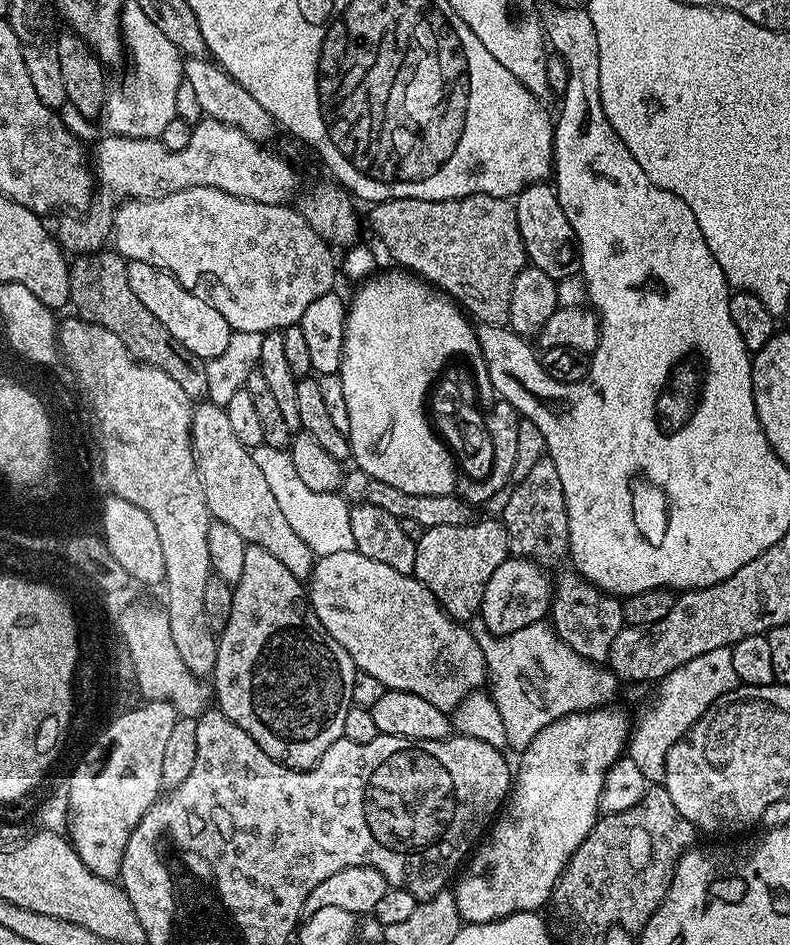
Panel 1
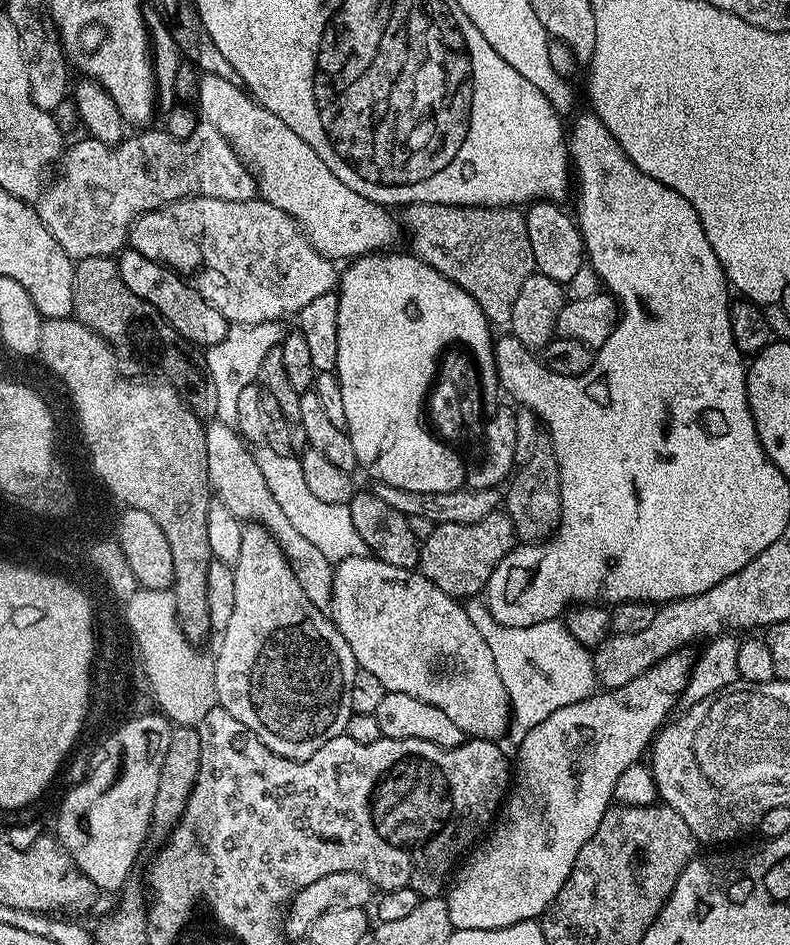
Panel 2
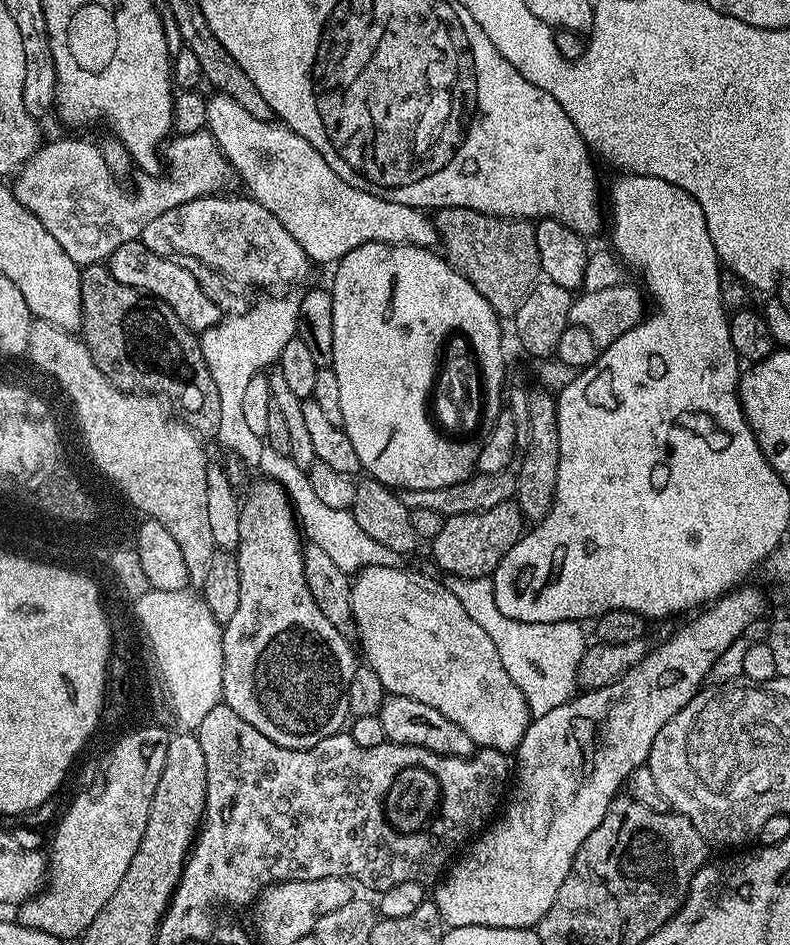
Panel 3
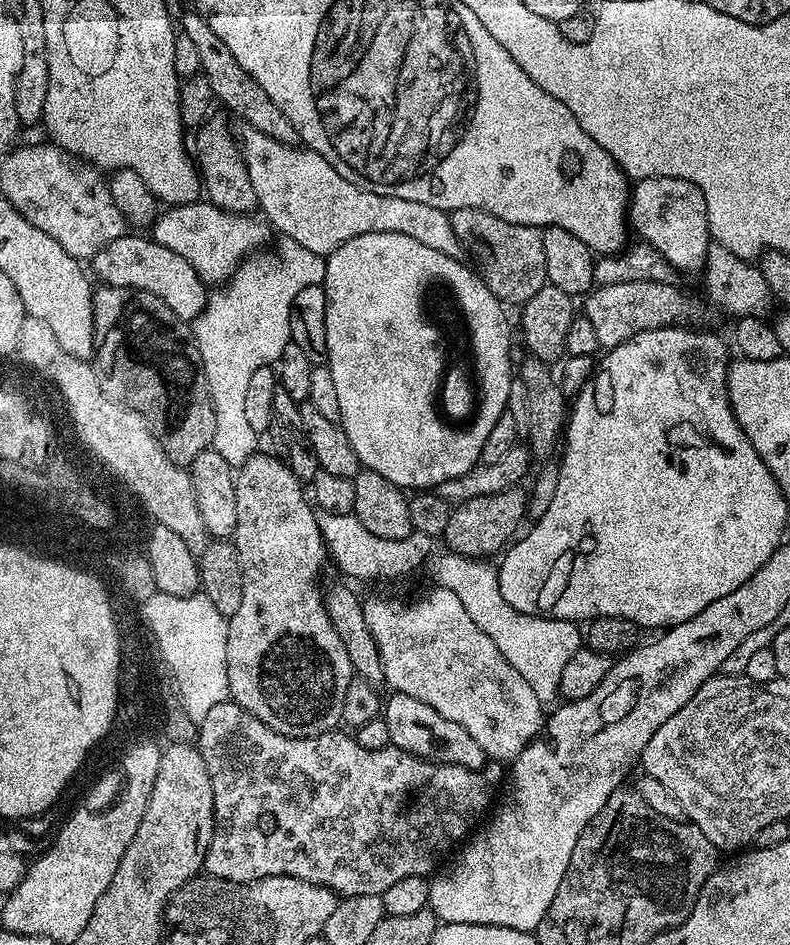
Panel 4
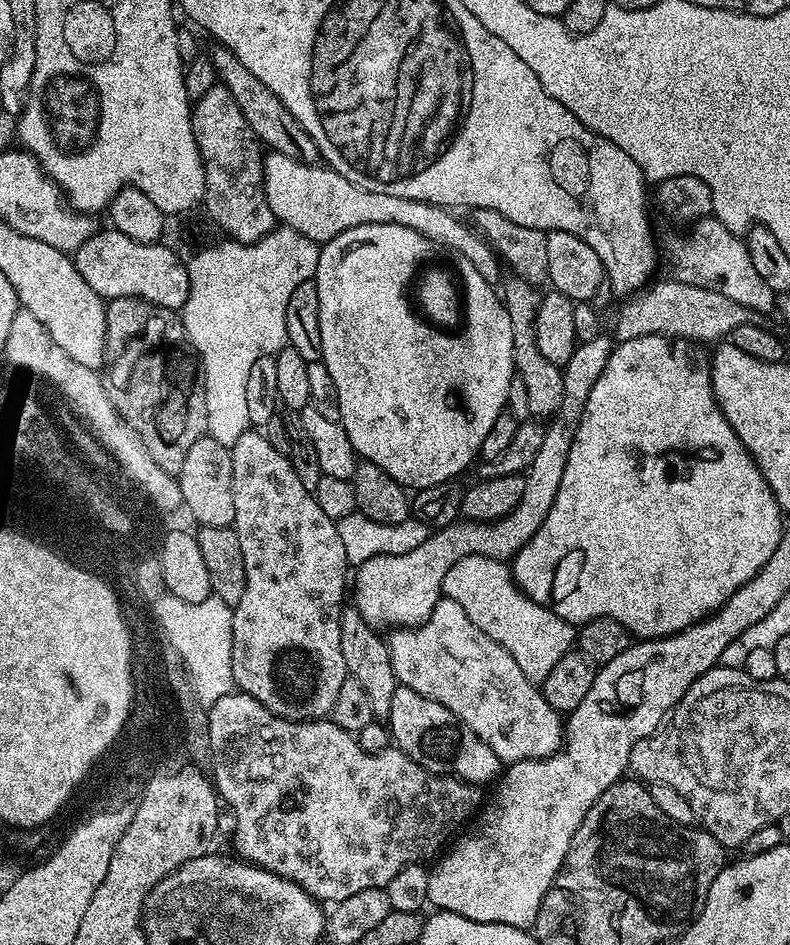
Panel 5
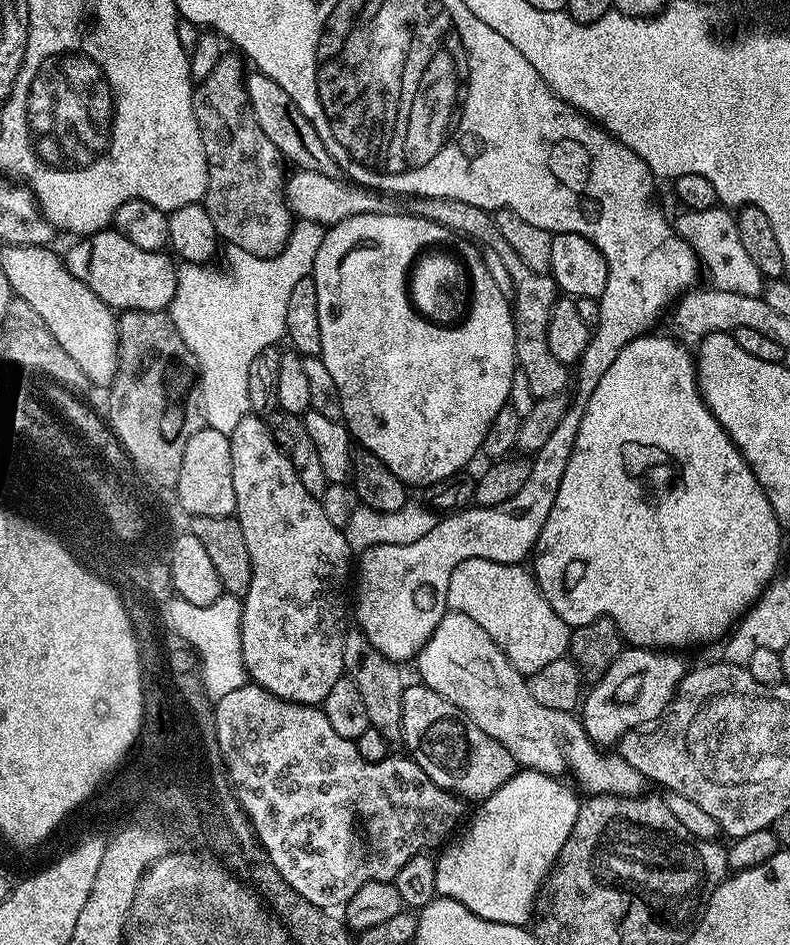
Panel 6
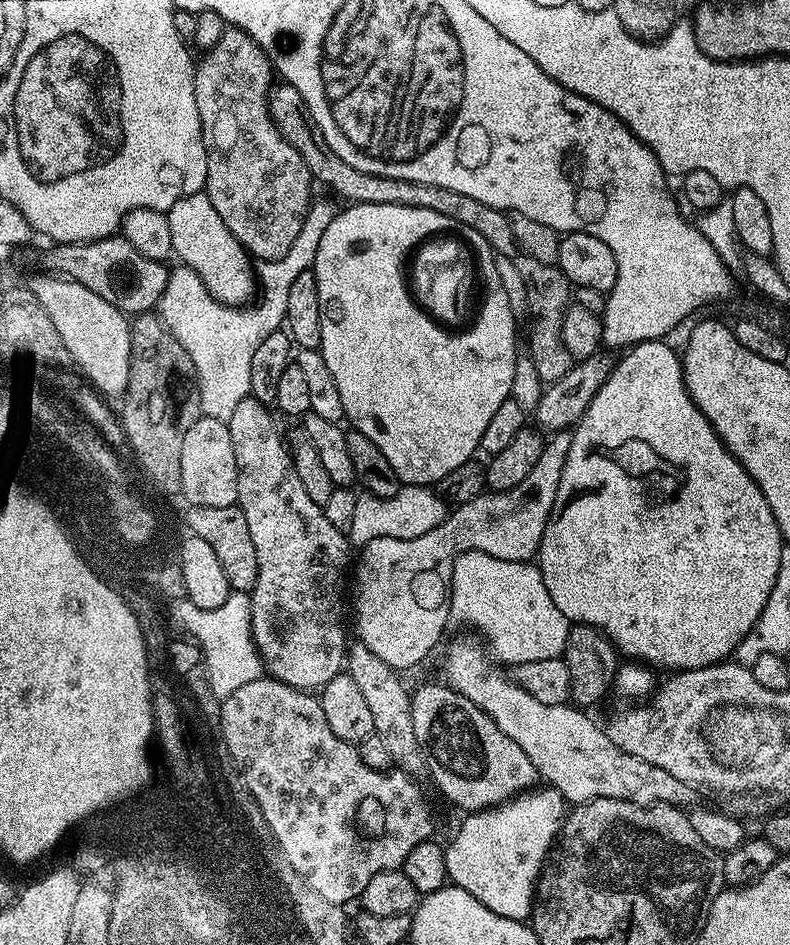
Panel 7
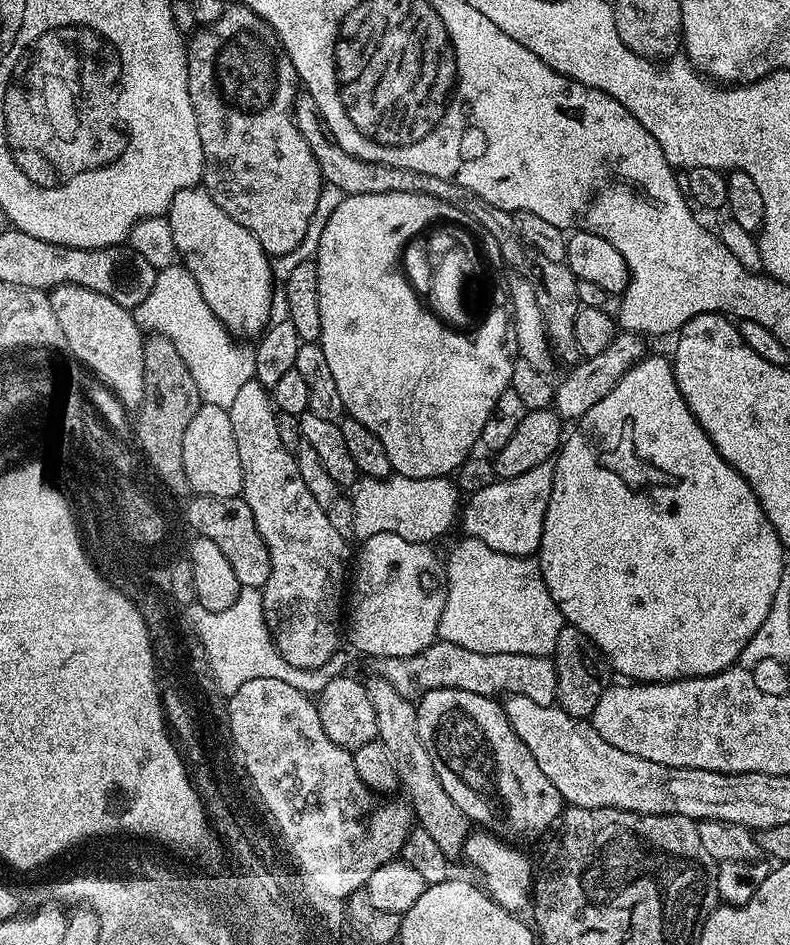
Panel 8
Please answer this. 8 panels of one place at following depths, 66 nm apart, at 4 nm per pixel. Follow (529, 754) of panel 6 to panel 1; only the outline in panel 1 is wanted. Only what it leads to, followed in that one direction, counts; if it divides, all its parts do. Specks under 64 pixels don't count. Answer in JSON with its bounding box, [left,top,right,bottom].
[306,550,485,714]

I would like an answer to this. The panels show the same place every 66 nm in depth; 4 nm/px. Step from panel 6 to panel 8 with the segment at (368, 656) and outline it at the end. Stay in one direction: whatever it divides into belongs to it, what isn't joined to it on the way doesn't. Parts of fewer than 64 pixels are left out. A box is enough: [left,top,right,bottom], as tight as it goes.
[364,674,470,861]

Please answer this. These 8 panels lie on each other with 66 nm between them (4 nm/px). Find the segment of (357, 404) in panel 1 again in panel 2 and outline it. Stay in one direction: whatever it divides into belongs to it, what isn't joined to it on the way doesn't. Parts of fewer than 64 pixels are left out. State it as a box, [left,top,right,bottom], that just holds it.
[335,250,501,494]

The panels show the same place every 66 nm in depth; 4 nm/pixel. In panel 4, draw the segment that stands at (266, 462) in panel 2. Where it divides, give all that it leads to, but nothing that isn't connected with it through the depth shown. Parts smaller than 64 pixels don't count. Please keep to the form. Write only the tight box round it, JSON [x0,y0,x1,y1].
[319,512,434,581]

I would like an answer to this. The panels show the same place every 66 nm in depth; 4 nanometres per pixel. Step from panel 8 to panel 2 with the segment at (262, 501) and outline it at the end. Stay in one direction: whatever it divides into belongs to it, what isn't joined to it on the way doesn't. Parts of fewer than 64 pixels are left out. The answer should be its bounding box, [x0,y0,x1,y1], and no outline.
[214,524,358,760]

